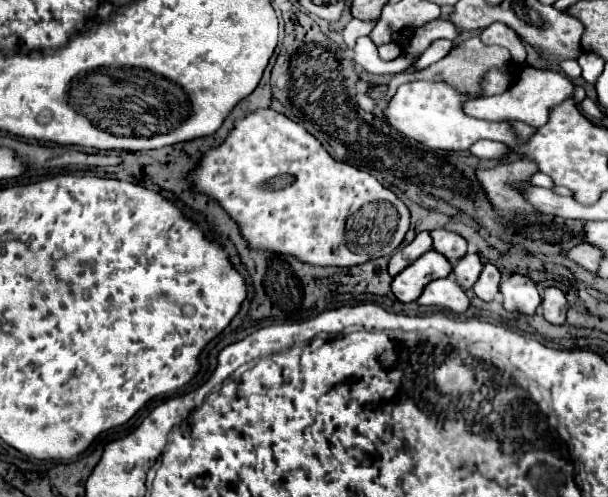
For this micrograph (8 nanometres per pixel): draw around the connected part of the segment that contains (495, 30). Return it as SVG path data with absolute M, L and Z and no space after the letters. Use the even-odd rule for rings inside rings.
M492 23L486 31L480 33L480 39L484 45L506 47L516 65L522 65L526 61L526 49L524 49L520 37L514 33L514 29L506 27L504 23Z

